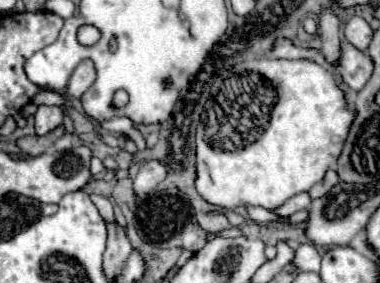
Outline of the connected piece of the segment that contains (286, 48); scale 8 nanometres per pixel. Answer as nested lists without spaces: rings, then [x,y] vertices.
[[[279,39],[279,43],[275,43],[275,47],[271,49],[271,55],[283,59],[313,59],[313,49],[297,47],[289,39]]]

